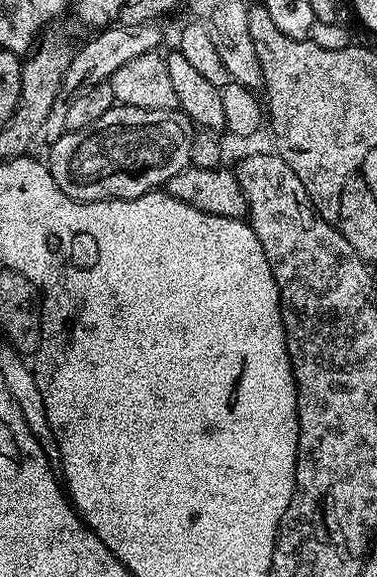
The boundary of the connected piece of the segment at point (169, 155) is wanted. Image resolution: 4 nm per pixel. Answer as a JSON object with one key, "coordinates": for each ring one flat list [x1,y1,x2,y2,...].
{"coordinates":[[117,104,108,109,106,116,98,116,94,124,81,130,69,130,51,143,46,165,54,176,54,184,79,202,109,202,111,198,140,200,146,194,167,187,170,176,178,176,178,172,188,167,193,137,192,121,179,109,147,110]]}

